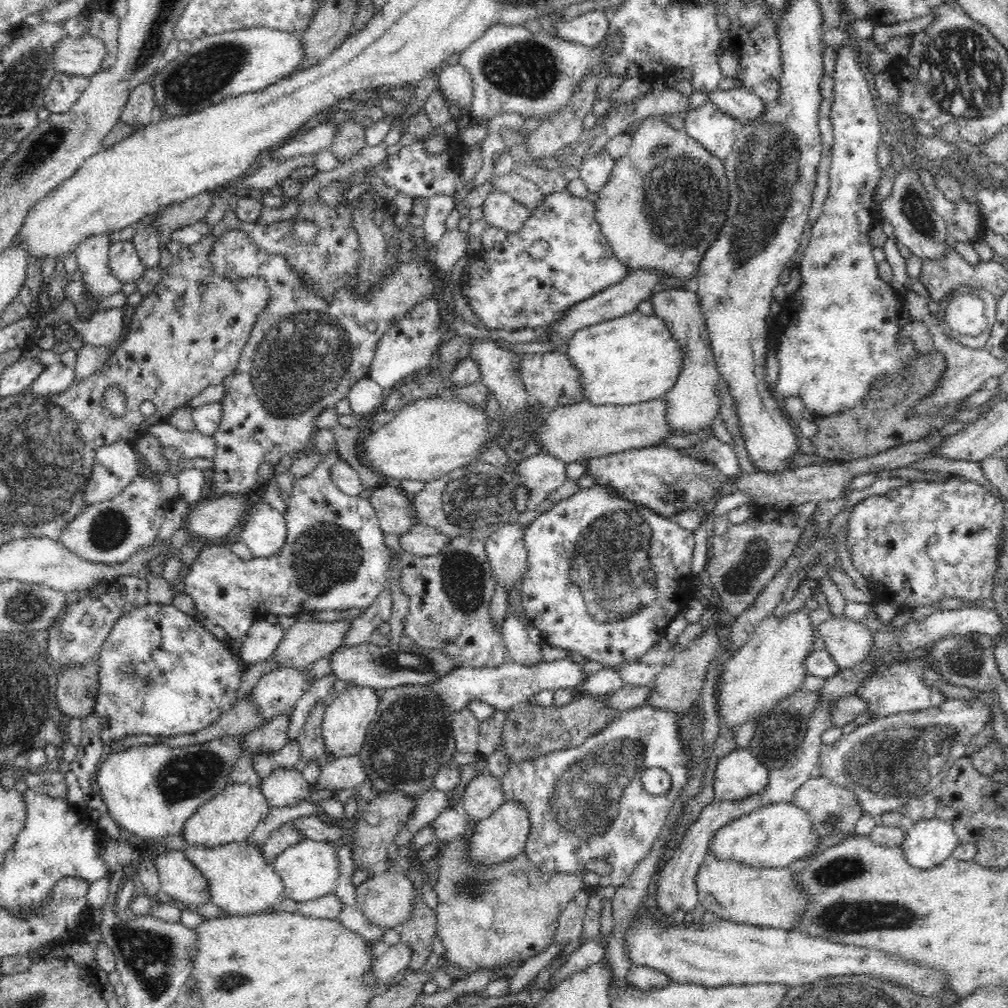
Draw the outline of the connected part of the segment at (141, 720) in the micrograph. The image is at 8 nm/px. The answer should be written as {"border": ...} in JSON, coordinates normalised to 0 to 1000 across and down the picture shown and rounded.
{"border":[[[153,598],[132,603],[127,607],[121,608],[115,614],[111,625],[102,635],[100,646],[96,650],[96,657],[98,657],[98,680],[93,707],[103,714],[103,721],[99,724],[99,728],[104,738],[108,739],[123,735],[126,731],[130,730],[151,728],[153,731],[170,731],[180,728],[190,728],[195,724],[204,722],[204,720],[216,714],[221,706],[224,706],[236,696],[234,685],[238,681],[238,671],[240,671],[240,668],[244,664],[244,660],[240,658],[238,651],[236,649],[230,649],[229,645],[225,643],[225,638],[217,635],[206,624],[202,624],[202,621],[199,621],[192,612],[175,604],[171,599],[159,600]]]}

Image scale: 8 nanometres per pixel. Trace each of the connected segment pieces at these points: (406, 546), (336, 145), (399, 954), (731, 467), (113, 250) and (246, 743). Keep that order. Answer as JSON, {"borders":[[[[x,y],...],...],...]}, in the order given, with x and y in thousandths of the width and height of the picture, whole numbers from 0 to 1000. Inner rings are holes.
{"borders":[[[[417,519],[395,533],[396,542],[399,542],[403,549],[417,553],[433,552],[437,546],[440,546],[446,535],[443,530]]],[[[343,117],[334,125],[327,149],[337,158],[337,161],[341,161],[363,144],[360,124]]],[[[399,935],[387,938],[383,944],[376,947],[369,954],[369,964],[365,964],[361,970],[361,975],[365,975],[367,979],[385,977],[397,963],[406,959],[409,950],[407,939]]],[[[709,433],[698,435],[698,437],[690,438],[688,442],[681,444],[681,451],[685,451],[687,455],[700,457],[704,461],[708,461],[715,470],[718,470],[718,473],[728,474],[736,468],[728,444],[715,438]]],[[[131,238],[116,239],[110,242],[107,265],[109,265],[109,271],[120,281],[134,281],[135,277],[139,276],[145,268],[143,261],[136,253]]],[[[278,708],[270,712],[266,718],[260,718],[258,722],[242,728],[238,739],[250,748],[266,747],[269,744],[277,745],[286,732],[287,711],[288,709]]]]}

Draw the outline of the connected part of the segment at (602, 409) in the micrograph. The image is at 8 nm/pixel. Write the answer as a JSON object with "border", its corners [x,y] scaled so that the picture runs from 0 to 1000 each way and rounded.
{"border":[[[660,394],[621,403],[591,403],[579,397],[571,401],[547,404],[538,425],[534,427],[534,433],[528,436],[538,440],[543,451],[558,456],[562,461],[621,446],[653,442],[656,437],[667,432],[661,406]]]}

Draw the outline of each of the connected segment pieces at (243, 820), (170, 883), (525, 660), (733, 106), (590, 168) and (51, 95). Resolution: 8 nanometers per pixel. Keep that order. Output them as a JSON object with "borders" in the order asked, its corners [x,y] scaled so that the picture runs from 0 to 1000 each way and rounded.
{"borders":[[[[227,777],[218,788],[207,793],[189,811],[187,811],[180,823],[185,839],[210,840],[230,835],[239,836],[266,808],[269,800],[265,795],[262,779],[256,781],[246,777]]],[[[165,843],[155,851],[160,881],[171,892],[186,900],[209,895],[206,872],[194,861],[181,843]]],[[[510,608],[501,611],[497,625],[499,637],[503,641],[507,655],[520,660],[531,660],[532,658],[539,658],[540,655],[536,652],[534,639],[526,636],[526,631],[522,626],[525,619],[526,617],[516,614]]],[[[737,86],[726,89],[714,89],[704,91],[703,99],[716,111],[730,117],[737,124],[757,114],[760,107],[759,101],[750,93],[739,89]]],[[[601,149],[584,157],[574,167],[574,181],[582,187],[584,190],[594,191],[606,176],[612,159],[605,155]]],[[[57,71],[45,94],[45,107],[50,112],[64,112],[81,95],[89,77],[63,74]]]]}

